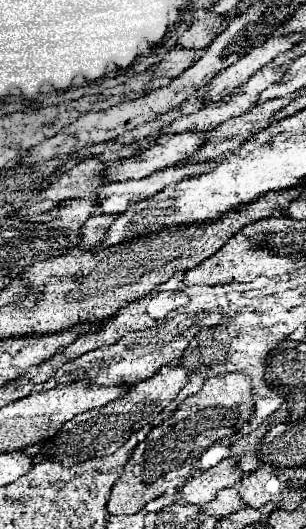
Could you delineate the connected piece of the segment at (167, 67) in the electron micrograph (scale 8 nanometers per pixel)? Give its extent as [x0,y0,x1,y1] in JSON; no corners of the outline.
[150,48,196,78]

